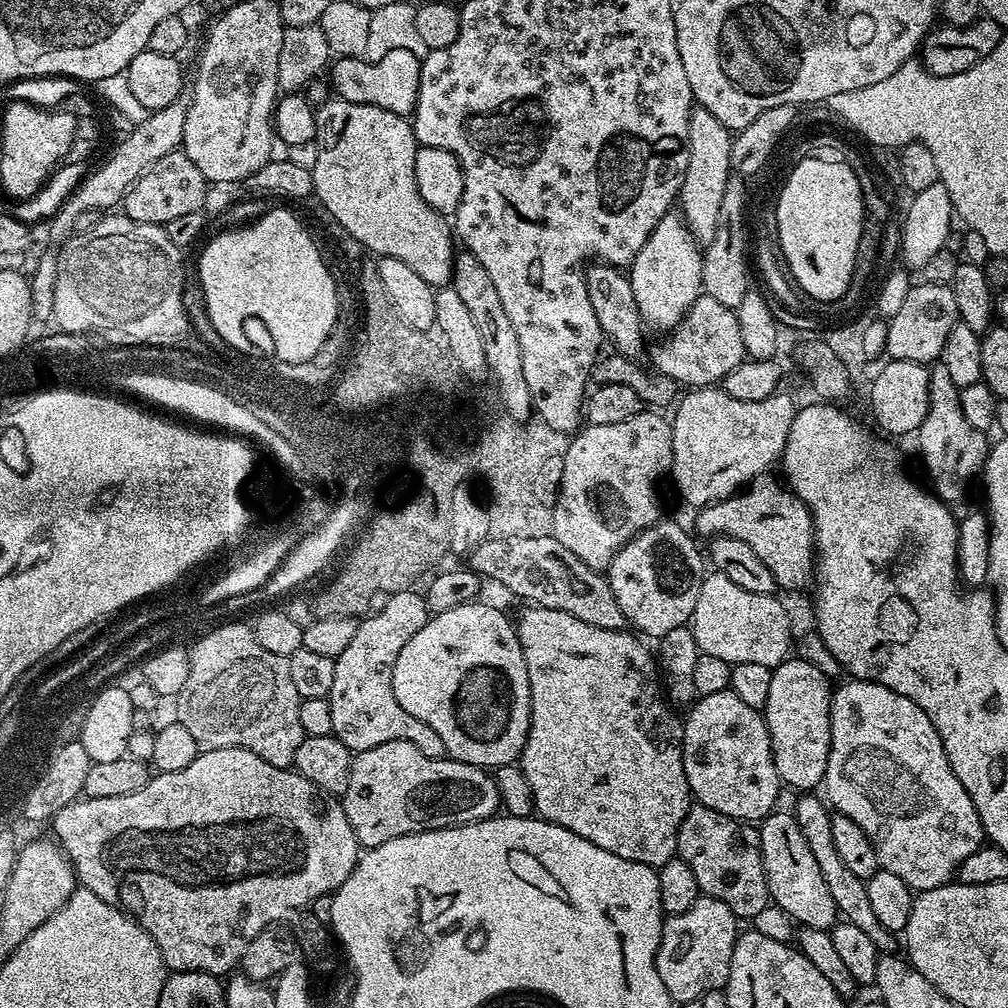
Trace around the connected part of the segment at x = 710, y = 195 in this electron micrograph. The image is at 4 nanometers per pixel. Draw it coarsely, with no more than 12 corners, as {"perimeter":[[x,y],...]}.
{"perimeter":[[690,114],[690,166],[678,208],[711,244],[733,175],[729,128]]}

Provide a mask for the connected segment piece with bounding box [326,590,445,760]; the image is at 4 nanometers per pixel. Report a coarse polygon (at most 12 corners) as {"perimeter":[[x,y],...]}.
{"perimeter":[[393,592],[335,657],[332,735],[353,754],[442,738],[398,706],[394,662],[430,619]]}

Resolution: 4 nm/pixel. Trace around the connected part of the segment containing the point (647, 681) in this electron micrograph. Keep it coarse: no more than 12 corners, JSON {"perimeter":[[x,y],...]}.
{"perimeter":[[539,606],[535,815],[659,870],[694,797],[631,631]]}

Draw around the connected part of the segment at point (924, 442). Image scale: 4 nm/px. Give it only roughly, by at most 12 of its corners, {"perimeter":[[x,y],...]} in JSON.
{"perimeter":[[944,363],[918,439],[931,487],[956,506],[990,440],[966,422]]}

